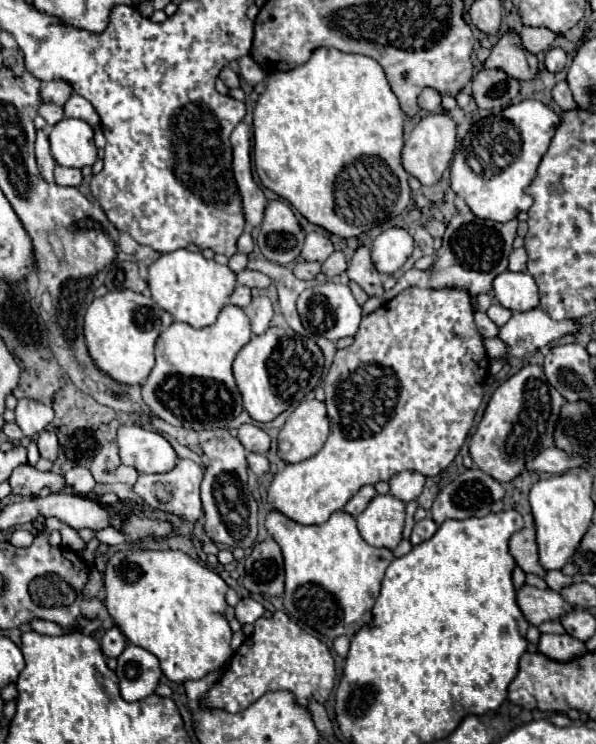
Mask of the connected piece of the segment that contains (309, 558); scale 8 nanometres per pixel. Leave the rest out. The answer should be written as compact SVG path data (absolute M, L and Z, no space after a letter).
M269 509L265 529L281 547L285 559L283 603L287 613L329 639L337 635L353 637L369 621L369 611L379 597L385 569L395 559L393 551L369 545L359 535L355 519L345 511L335 511L323 525L301 525Z

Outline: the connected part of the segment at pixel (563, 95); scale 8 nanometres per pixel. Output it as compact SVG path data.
M559 81L555 87L553 87L553 99L555 99L555 103L561 107L561 109L577 109L577 103L573 101L573 95L571 95L571 91L569 91L569 87L567 87L567 83L565 81Z

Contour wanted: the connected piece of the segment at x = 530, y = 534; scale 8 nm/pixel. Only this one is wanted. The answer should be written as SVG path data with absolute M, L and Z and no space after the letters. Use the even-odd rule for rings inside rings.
M529 523L521 531L517 531L509 539L509 553L515 559L515 563L525 571L525 573L535 573L539 577L545 575L545 571L539 565L537 559L537 541L535 541L535 523Z

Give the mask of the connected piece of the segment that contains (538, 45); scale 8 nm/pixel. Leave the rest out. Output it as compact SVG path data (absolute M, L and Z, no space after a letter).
M523 27L521 29L521 41L529 53L541 53L547 51L555 39L555 33L547 27Z

